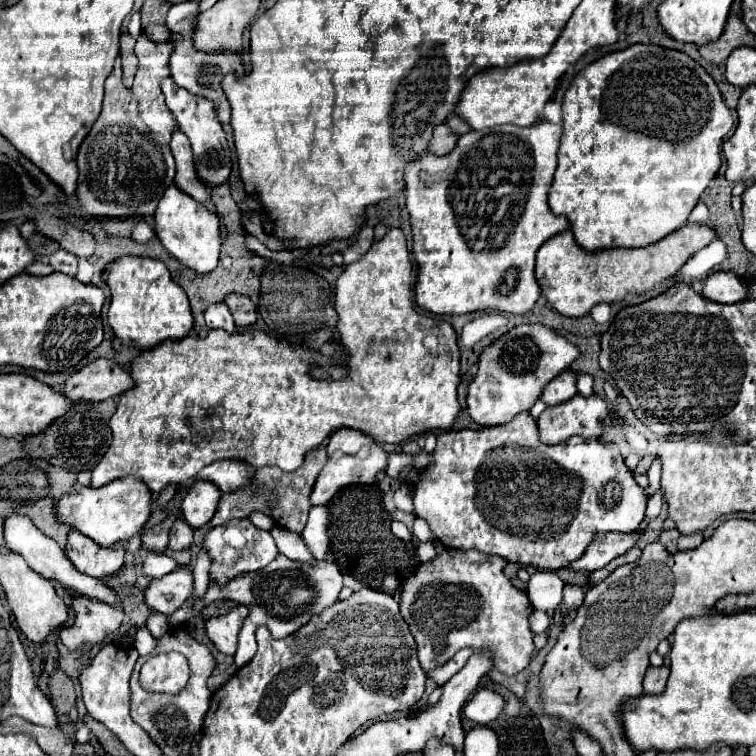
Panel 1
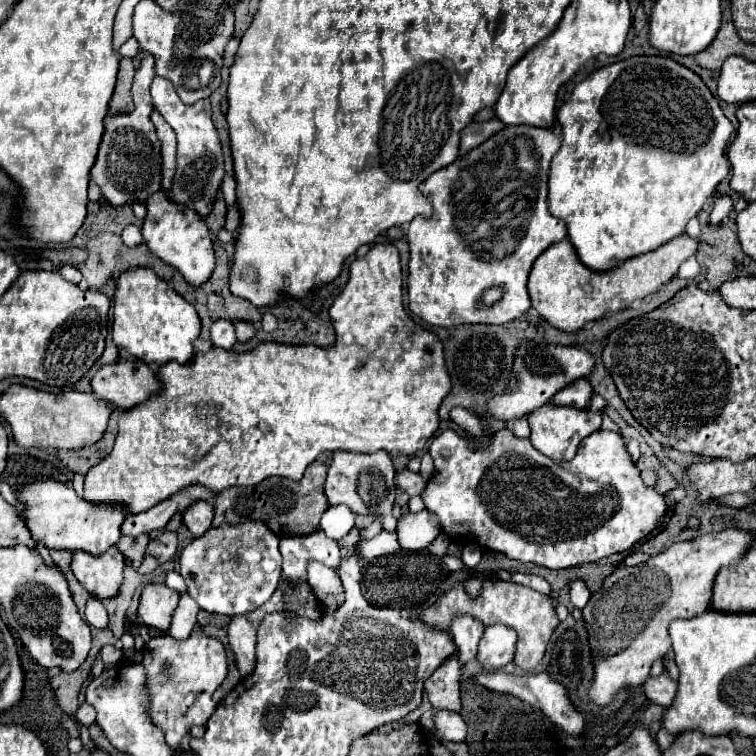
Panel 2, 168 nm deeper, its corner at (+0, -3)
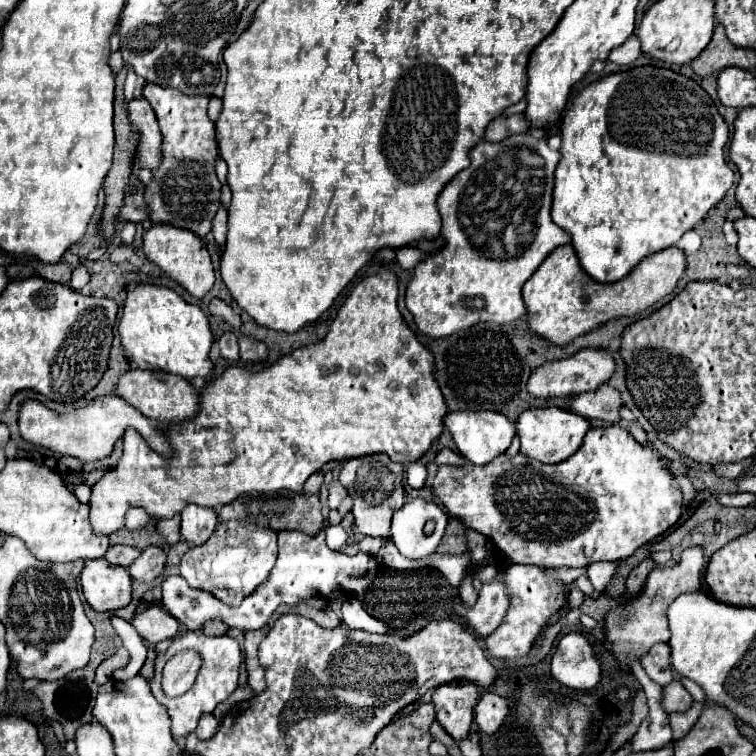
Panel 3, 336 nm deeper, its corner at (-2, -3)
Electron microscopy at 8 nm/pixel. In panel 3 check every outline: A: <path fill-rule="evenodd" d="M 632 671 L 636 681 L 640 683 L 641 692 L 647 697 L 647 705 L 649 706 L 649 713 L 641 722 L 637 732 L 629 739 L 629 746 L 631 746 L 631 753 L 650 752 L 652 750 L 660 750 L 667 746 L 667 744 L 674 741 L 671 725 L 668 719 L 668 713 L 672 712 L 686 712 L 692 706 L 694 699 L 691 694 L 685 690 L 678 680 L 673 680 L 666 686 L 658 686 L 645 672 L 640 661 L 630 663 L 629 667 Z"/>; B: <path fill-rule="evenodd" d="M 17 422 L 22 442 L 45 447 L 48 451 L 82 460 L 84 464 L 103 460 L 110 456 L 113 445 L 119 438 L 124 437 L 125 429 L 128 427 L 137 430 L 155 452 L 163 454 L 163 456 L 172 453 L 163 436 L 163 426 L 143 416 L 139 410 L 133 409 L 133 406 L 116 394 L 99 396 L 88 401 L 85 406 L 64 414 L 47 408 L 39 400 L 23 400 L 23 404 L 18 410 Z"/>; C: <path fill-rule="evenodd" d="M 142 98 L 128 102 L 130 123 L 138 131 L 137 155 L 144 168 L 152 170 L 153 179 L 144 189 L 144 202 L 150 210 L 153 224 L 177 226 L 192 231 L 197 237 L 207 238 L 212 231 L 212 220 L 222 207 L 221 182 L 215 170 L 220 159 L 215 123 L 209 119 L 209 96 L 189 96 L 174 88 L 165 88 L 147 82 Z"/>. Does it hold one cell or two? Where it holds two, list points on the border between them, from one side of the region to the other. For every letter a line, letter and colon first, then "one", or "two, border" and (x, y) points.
A: two, border (662, 687), (659, 704), (668, 712)
B: one
C: two, border (142, 97), (153, 110), (161, 133), (161, 162), (152, 170)

